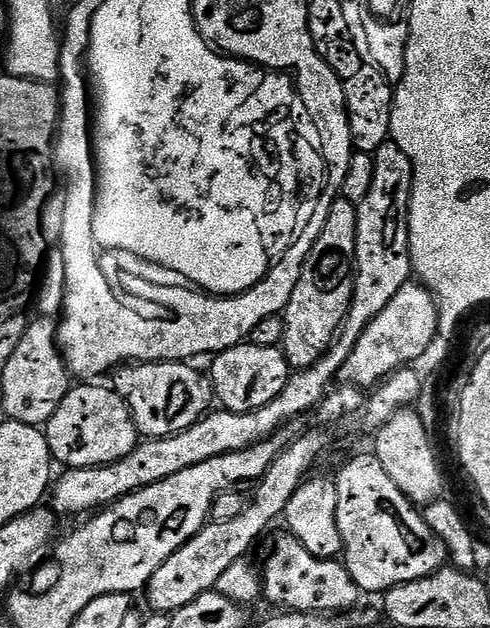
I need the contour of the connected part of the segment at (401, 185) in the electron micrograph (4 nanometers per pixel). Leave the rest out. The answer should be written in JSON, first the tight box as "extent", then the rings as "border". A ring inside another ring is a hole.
{"extent":[50,143,413,517],"border":[[[394,143],[378,146],[374,153],[374,183],[370,194],[358,205],[358,238],[356,239],[356,285],[352,291],[352,301],[348,307],[348,316],[327,352],[320,361],[309,368],[289,375],[288,385],[266,406],[253,412],[209,411],[201,420],[194,422],[186,430],[173,436],[148,438],[137,443],[136,448],[113,464],[97,468],[69,468],[64,477],[55,481],[50,492],[50,504],[61,517],[80,516],[103,510],[109,504],[115,504],[123,496],[142,490],[178,470],[190,470],[206,458],[237,452],[243,448],[268,440],[277,435],[283,424],[291,422],[303,412],[311,413],[333,387],[339,377],[346,358],[354,350],[358,338],[390,306],[390,298],[402,290],[402,286],[413,279],[412,251],[410,250],[410,230],[408,229],[408,207],[412,197],[412,167],[410,158]]]}

